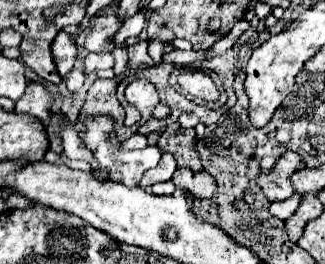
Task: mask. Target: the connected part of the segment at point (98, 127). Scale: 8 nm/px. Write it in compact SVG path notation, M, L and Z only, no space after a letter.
M96 115L92 119L86 121L86 131L82 135L82 145L86 149L92 151L94 159L98 161L100 169L104 173L108 173L108 177L112 181L118 181L118 183L124 183L124 185L130 185L130 187L136 187L142 173L150 167L156 167L162 153L156 149L156 145L148 145L140 151L126 151L120 147L120 141L114 137L114 119L110 115Z

